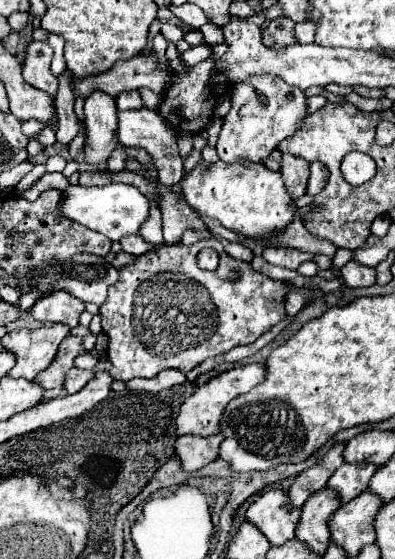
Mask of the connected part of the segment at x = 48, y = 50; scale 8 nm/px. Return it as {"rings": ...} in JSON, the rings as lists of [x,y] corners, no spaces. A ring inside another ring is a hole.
{"rings":[[[33,40],[26,51],[24,61],[24,79],[42,91],[56,93],[58,79],[50,73],[50,61],[52,61],[53,49],[46,41]]]}

